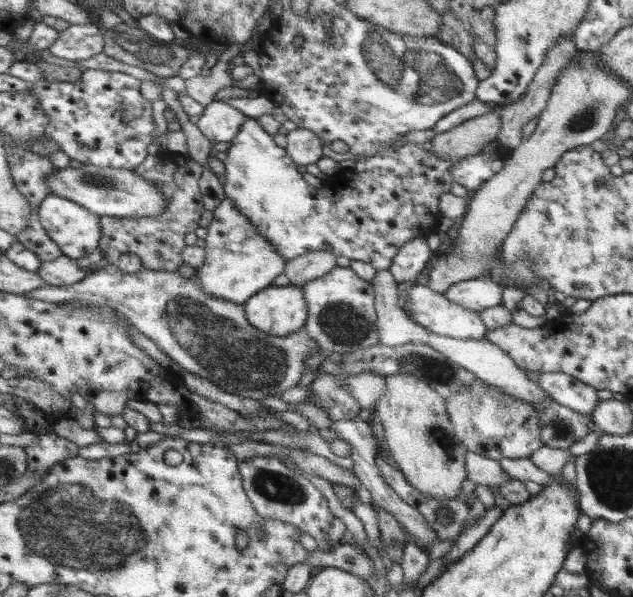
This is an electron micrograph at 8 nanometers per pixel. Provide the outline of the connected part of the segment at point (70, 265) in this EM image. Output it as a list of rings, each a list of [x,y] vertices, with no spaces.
[[[64,255],[55,261],[46,261],[38,271],[46,280],[47,285],[65,287],[83,281],[88,275],[88,269],[81,268],[79,261]]]

